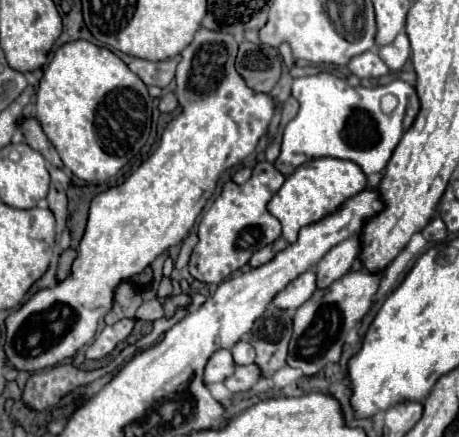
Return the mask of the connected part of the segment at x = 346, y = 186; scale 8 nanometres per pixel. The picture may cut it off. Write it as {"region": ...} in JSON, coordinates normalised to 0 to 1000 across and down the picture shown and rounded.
{"region":[[[688,362],[658,375],[636,403],[623,407],[614,430],[584,462],[584,481],[614,508],[614,540],[623,554],[645,554],[654,522],[688,513],[728,490],[758,453],[797,435],[802,416],[789,384],[767,366]]]}

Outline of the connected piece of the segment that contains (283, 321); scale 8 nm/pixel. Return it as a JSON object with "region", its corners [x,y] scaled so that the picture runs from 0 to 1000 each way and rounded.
{"region":[[[584,700],[580,714],[553,737],[553,751],[540,764],[540,783],[558,801],[558,838],[575,865],[593,865],[623,828],[627,773],[636,769],[636,714],[601,709]]]}

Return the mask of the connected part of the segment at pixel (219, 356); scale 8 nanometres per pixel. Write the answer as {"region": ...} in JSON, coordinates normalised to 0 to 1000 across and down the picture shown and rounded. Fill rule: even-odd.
{"region":[[[475,801],[453,824],[453,838],[444,847],[444,870],[449,870],[449,879],[488,874],[510,847],[514,847],[514,833],[510,833],[505,805],[501,801]]]}

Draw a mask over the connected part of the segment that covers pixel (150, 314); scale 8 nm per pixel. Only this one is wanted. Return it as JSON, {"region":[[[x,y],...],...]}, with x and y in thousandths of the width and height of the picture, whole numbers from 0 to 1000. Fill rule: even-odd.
{"region":[[[322,686],[322,691],[309,691],[305,696],[305,705],[296,709],[296,728],[305,728],[305,732],[344,732],[344,728],[353,728],[357,723],[357,709],[353,709],[353,696],[349,696],[349,686]]]}

